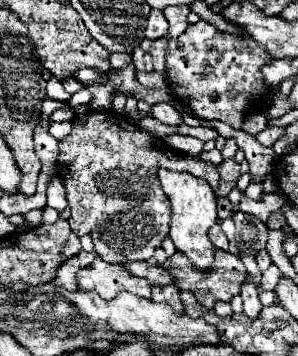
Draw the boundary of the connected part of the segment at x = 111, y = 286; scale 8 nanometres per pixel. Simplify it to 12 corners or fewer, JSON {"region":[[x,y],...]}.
{"region":[[97,257],[79,289],[105,301],[121,291],[151,299],[151,283]]}

